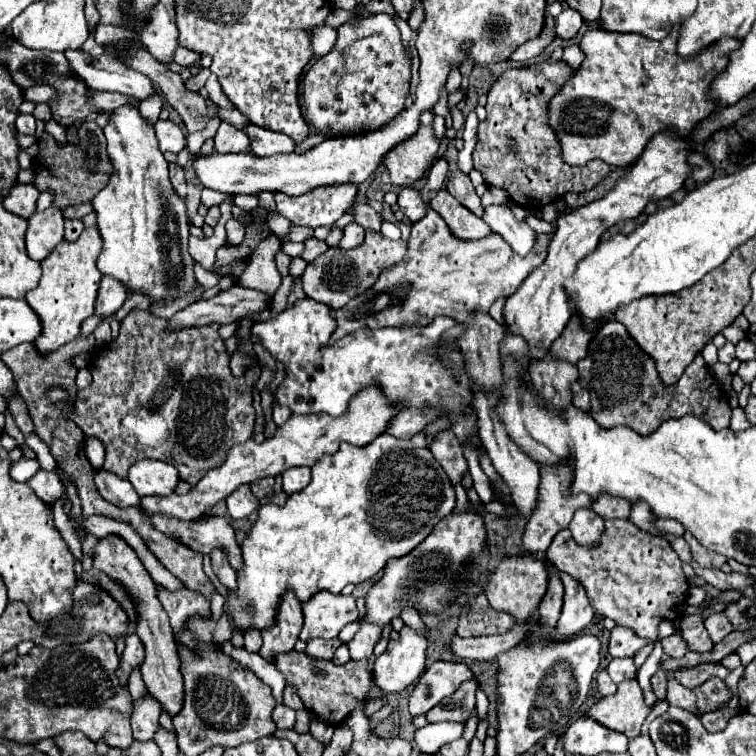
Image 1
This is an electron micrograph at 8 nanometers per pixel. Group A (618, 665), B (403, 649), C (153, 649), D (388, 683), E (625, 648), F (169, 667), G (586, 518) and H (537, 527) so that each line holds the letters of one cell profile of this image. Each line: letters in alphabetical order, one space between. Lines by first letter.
A
B D
C F
E
G
H

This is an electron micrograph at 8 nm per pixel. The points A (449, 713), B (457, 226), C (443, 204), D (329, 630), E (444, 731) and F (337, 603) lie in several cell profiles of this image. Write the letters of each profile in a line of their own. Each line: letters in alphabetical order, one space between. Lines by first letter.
A
B C
D F
E

